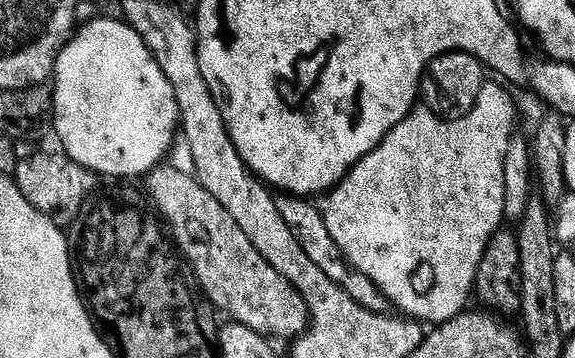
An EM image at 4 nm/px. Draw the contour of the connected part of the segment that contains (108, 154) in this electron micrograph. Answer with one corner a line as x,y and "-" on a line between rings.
116,18
83,23
56,57
52,121
63,153
82,168
97,176
139,179
165,161
178,133
180,109
142,36

